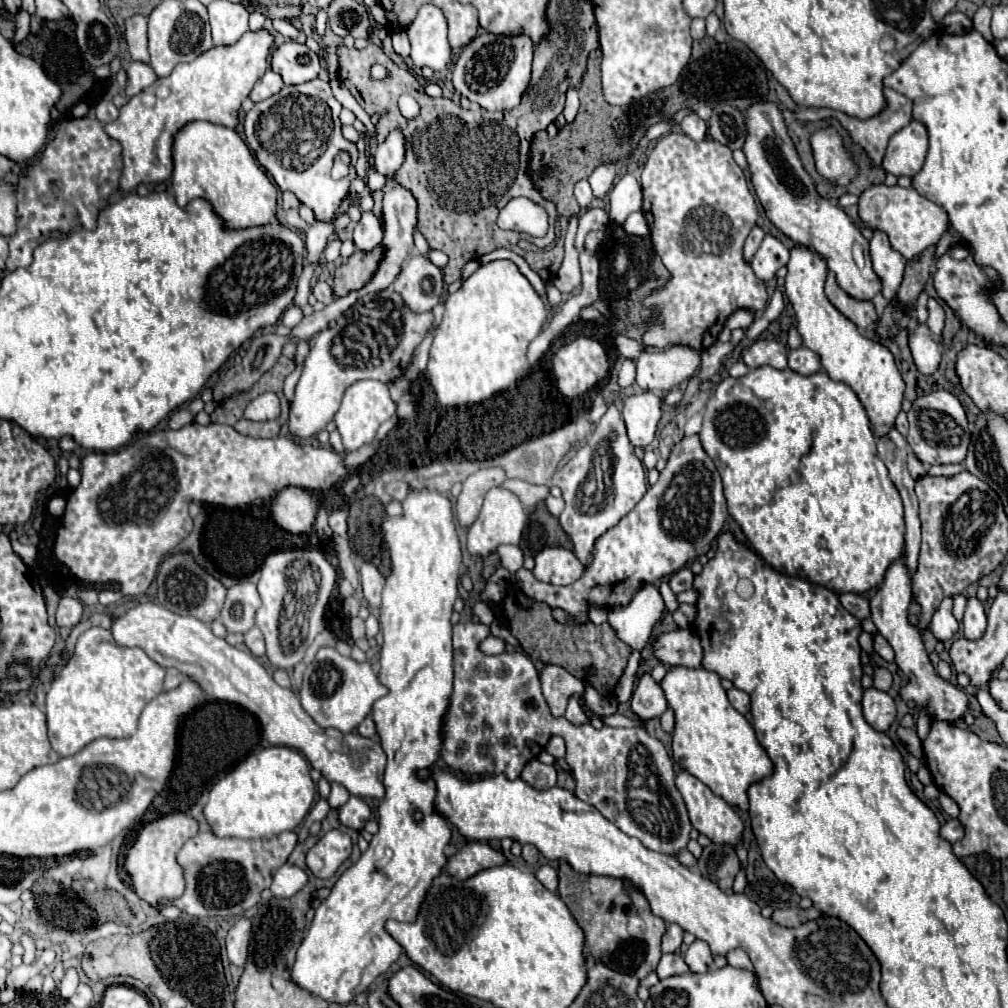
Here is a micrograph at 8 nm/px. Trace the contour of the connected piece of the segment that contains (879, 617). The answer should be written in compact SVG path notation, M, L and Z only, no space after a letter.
M902 553L896 561L890 563L882 585L870 599L870 619L874 621L878 633L884 635L888 639L888 643L892 645L892 649L896 653L896 665L904 671L904 675L908 675L908 685L902 687L898 693L904 701L912 699L918 703L920 713L918 713L918 721L916 721L916 731L918 731L920 741L924 741L934 721L950 721L950 723L956 721L960 715L964 715L968 711L970 699L964 689L952 685L952 681L946 681L936 673L934 665L930 663L928 653L924 651L920 631L908 619L910 601L912 601L910 573L908 573L908 567L904 563L904 553Z

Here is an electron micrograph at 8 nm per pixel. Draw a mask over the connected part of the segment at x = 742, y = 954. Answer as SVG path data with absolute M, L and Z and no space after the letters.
M732 949L728 955L726 955L728 963L732 967L740 967L740 969L752 969L752 963L750 963L750 957L746 955L746 951L742 949Z

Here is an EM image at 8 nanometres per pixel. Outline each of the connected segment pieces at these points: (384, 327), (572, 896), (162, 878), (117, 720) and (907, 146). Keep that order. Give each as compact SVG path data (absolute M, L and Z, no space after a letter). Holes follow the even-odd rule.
M392 287L360 297L334 327L328 327L312 337L290 407L290 433L310 437L324 429L338 411L346 387L358 379L378 379L382 383L390 383L400 377L410 365L412 353L424 339L432 321L432 311L414 313L406 309Z
M560 863L558 877L558 895L584 931L586 959L594 959L596 963L604 963L618 973L634 975L638 979L644 979L656 969L662 957L660 939L666 931L666 923L652 915L650 905L640 891L630 889L622 879L576 873L568 863ZM586 947L592 955L586 955Z
M174 813L174 815L166 815L158 821L144 825L144 829L138 833L136 843L128 849L128 857L126 857L124 867L132 877L132 885L134 885L136 893L144 901L148 901L152 907L160 909L158 901L176 899L182 895L182 891L184 891L182 873L184 871L176 863L176 853L182 847L182 843L186 843L196 833L198 833L198 823L192 817L188 817L184 813Z
M92 627L80 635L72 659L56 675L46 695L48 737L62 757L76 755L94 739L124 739L136 727L142 709L162 693L166 669L138 647L120 647L108 629Z
M912 121L904 129L892 135L886 155L882 159L882 167L886 173L892 173L896 177L908 175L914 177L924 163L928 151L928 135L926 127L918 121Z

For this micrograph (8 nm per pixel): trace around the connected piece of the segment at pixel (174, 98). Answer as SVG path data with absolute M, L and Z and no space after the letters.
M248 31L230 47L212 47L190 63L178 63L174 71L154 85L134 95L122 109L120 117L104 125L110 139L122 147L122 177L118 191L130 191L140 183L162 183L172 177L172 143L174 135L192 121L210 121L234 129L238 125L240 103L250 95L254 83L268 69L274 37L268 31Z

